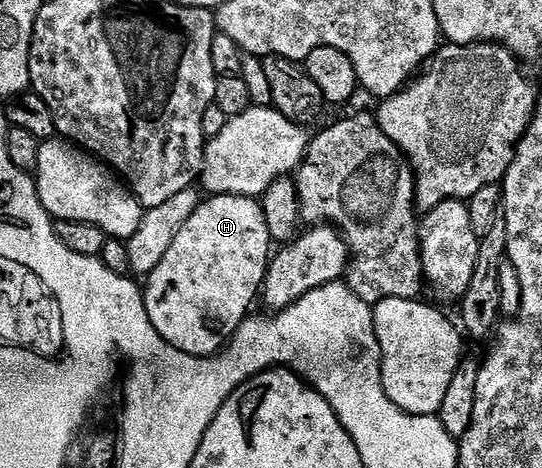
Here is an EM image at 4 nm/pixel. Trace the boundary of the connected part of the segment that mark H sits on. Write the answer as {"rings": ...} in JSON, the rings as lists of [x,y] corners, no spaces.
{"rings":[[[215,194],[206,197],[197,205],[195,212],[191,212],[191,220],[187,220],[187,224],[183,224],[183,228],[179,228],[171,248],[167,248],[163,260],[159,260],[159,268],[155,268],[155,272],[148,274],[146,282],[149,283],[144,283],[143,293],[147,316],[151,316],[151,324],[155,324],[155,332],[159,332],[159,336],[163,336],[163,340],[167,340],[167,344],[171,344],[196,358],[208,358],[221,353],[222,350],[226,349],[229,339],[237,331],[239,324],[243,324],[243,320],[250,317],[252,310],[249,309],[252,308],[253,301],[255,303],[258,301],[261,287],[265,285],[265,272],[269,268],[271,257],[269,246],[271,247],[271,239],[267,232],[267,220],[263,216],[263,208],[258,199],[231,196],[230,194]]]}

